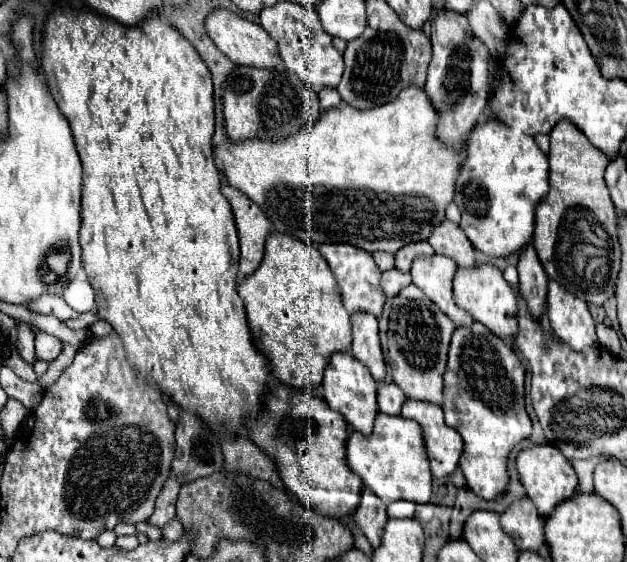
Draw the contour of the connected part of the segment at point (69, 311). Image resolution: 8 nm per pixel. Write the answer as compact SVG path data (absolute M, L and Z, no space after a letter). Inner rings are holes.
M44 293L44 297L32 301L28 311L36 311L36 313L44 313L44 315L54 315L60 321L68 321L68 319L78 315L62 297L50 295L50 293Z

